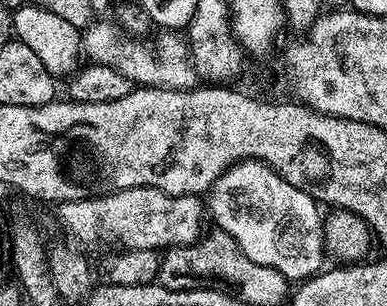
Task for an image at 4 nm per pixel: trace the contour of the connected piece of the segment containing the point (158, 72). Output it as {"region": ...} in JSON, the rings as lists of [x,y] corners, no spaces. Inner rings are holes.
{"region":[[[96,20],[81,37],[81,49],[88,62],[113,67],[131,81],[132,86],[148,89],[190,89],[196,84],[197,72],[192,64],[189,46],[175,31],[159,31],[156,37],[142,41],[114,20]],[[133,36],[133,37],[130,37]]]}

